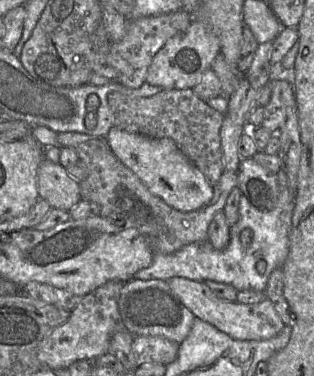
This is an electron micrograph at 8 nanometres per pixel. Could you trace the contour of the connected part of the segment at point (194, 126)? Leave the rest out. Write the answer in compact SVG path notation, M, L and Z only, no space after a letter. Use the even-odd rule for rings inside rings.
M193 89L162 90L151 97L131 98L111 92L107 98L114 115L114 127L149 138L169 138L203 173L213 187L223 173L220 129L226 114L222 114L199 98Z

